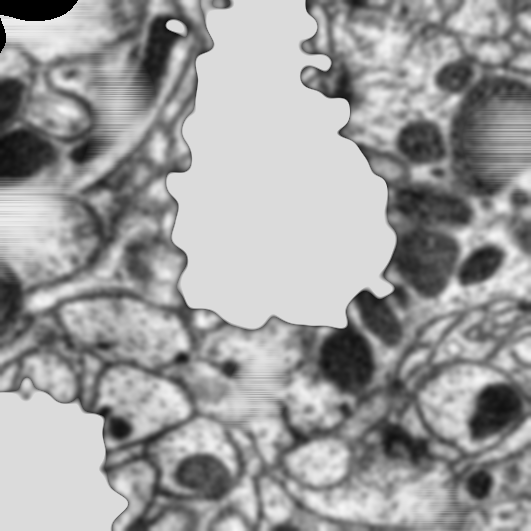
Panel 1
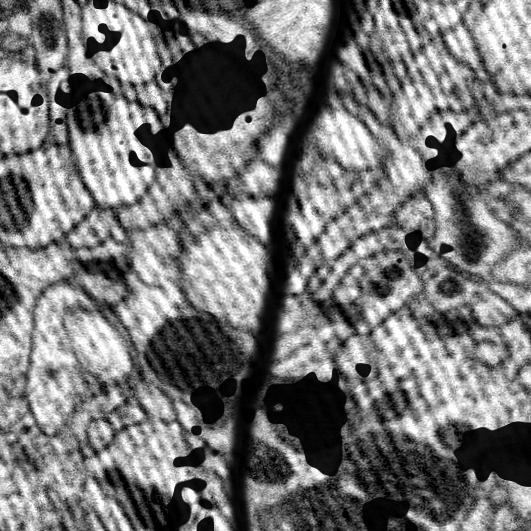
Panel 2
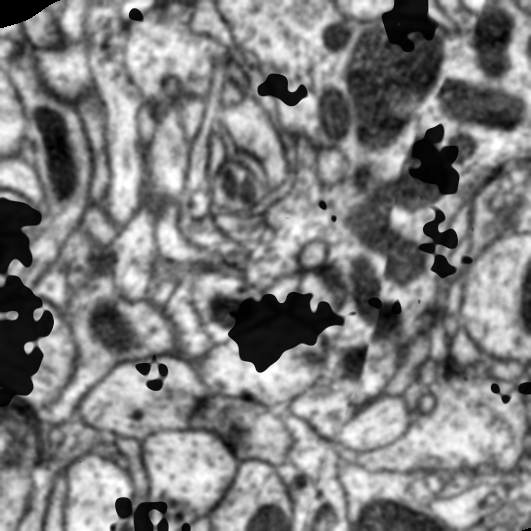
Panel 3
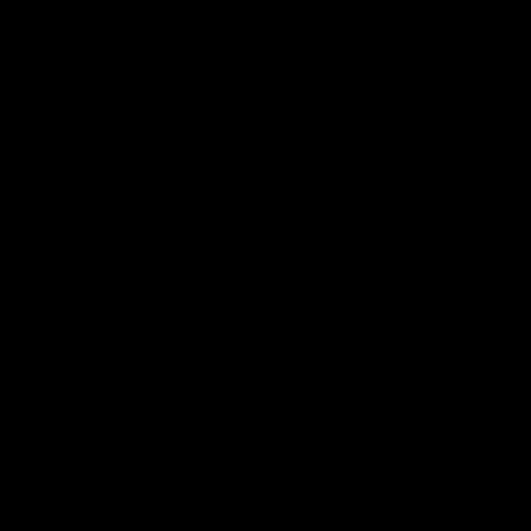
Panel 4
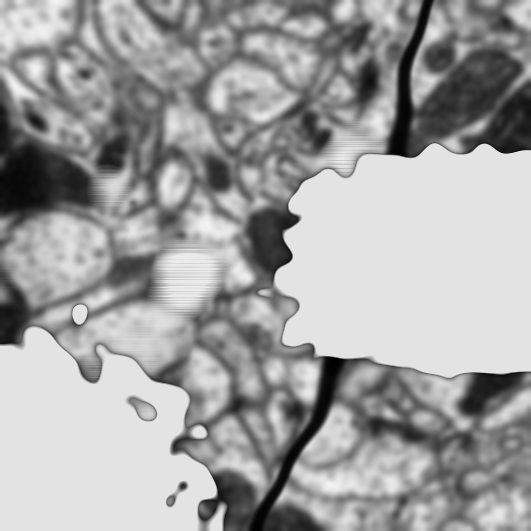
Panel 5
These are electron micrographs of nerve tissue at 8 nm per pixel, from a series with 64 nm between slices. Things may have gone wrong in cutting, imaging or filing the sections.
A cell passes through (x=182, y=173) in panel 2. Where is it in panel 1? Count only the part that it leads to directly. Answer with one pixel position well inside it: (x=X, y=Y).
(x=219, y=400)

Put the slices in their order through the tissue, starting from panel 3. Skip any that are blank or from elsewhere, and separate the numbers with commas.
3, 1, 5, 2

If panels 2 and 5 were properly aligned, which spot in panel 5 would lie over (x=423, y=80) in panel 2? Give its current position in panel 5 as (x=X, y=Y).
(x=91, y=105)

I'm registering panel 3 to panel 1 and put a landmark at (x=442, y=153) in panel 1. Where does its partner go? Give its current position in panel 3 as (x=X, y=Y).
(x=351, y=118)

